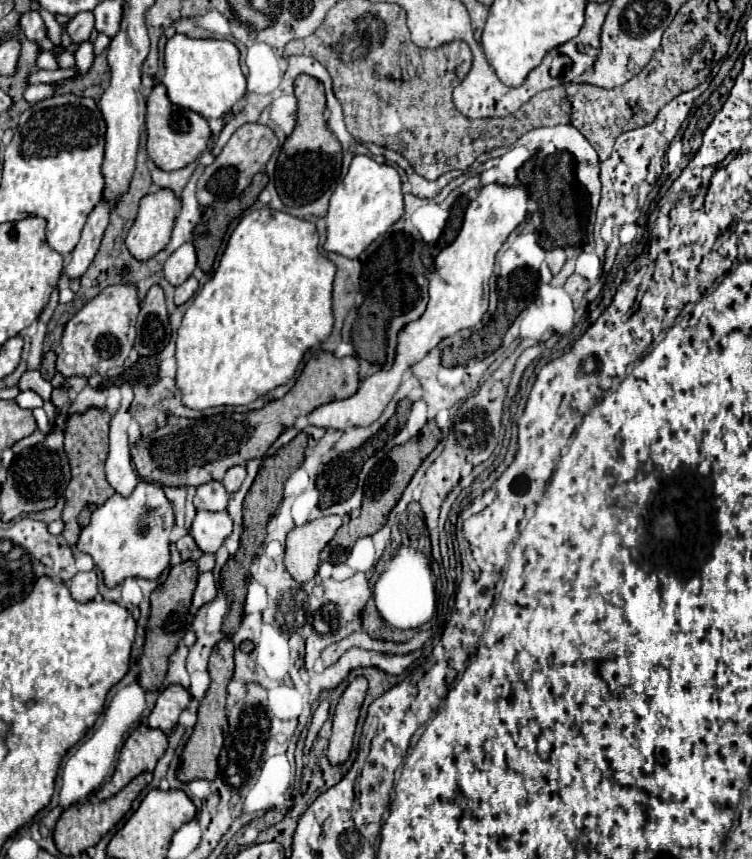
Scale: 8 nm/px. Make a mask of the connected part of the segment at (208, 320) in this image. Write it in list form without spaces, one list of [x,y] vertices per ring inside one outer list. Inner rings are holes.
[[[261,208],[261,210],[243,214],[243,218],[239,220],[239,224],[235,226],[235,230],[229,236],[227,248],[223,252],[223,258],[221,258],[213,278],[193,298],[193,302],[189,304],[189,308],[183,316],[183,322],[179,326],[175,358],[177,361],[177,386],[183,390],[183,404],[187,404],[193,410],[203,410],[203,408],[211,408],[211,406],[247,405],[249,402],[257,400],[259,396],[267,394],[269,390],[289,382],[291,376],[295,374],[299,362],[303,360],[303,354],[309,348],[325,342],[327,336],[331,334],[331,328],[333,328],[331,298],[333,298],[335,270],[337,270],[337,266],[327,256],[321,256],[321,252],[319,252],[319,234],[317,234],[317,228],[313,222],[285,214],[285,211],[282,210],[271,210],[271,208]]]

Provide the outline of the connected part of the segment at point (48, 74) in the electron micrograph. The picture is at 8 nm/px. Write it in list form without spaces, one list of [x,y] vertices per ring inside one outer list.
[[[67,68],[67,70],[39,70],[37,74],[31,74],[29,76],[29,82],[31,84],[37,84],[37,82],[59,82],[59,80],[67,80],[75,76],[75,68]]]

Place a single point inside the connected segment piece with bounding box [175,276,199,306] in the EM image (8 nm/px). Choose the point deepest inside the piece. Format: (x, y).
(184, 291)

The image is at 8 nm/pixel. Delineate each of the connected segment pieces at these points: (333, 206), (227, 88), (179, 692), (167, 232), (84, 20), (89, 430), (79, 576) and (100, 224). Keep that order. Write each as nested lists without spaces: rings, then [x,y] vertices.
[[[357,154],[347,176],[335,188],[327,212],[327,252],[337,252],[345,258],[357,258],[373,240],[387,232],[403,216],[403,192],[397,170],[389,164],[379,164],[365,154]]]
[[[175,34],[165,46],[165,76],[161,82],[173,104],[189,108],[203,118],[219,118],[227,114],[237,100],[247,92],[245,76],[239,66],[239,50],[231,40],[215,38],[189,38]]]
[[[167,686],[159,694],[157,704],[147,718],[147,724],[151,728],[159,728],[163,732],[173,730],[177,726],[179,714],[187,708],[189,700],[191,700],[191,694],[183,686]]]
[[[159,188],[141,198],[137,218],[125,240],[135,258],[147,260],[167,246],[179,208],[177,202],[169,188]]]
[[[79,12],[77,16],[73,16],[65,28],[67,28],[67,34],[71,36],[73,42],[85,42],[89,40],[89,34],[93,30],[93,24],[95,24],[95,18],[91,12]]]
[[[87,408],[81,414],[73,414],[67,420],[65,426],[65,452],[69,458],[71,466],[71,482],[65,490],[65,508],[63,508],[63,532],[61,536],[69,546],[75,546],[79,540],[79,524],[77,524],[77,514],[83,510],[87,504],[97,504],[101,506],[107,496],[113,494],[113,488],[107,482],[101,482],[101,468],[107,458],[107,434],[109,434],[109,422],[111,416],[105,408]]]
[[[91,570],[91,572],[77,572],[77,574],[71,578],[69,590],[71,590],[71,596],[73,596],[77,602],[93,600],[93,598],[97,596],[97,574],[95,574],[93,570]]]
[[[101,198],[99,204],[89,214],[87,224],[81,232],[81,240],[73,250],[69,264],[65,266],[65,280],[79,278],[89,268],[89,264],[91,264],[91,260],[99,248],[99,242],[103,238],[103,232],[107,228],[109,212],[111,212],[111,200]]]

